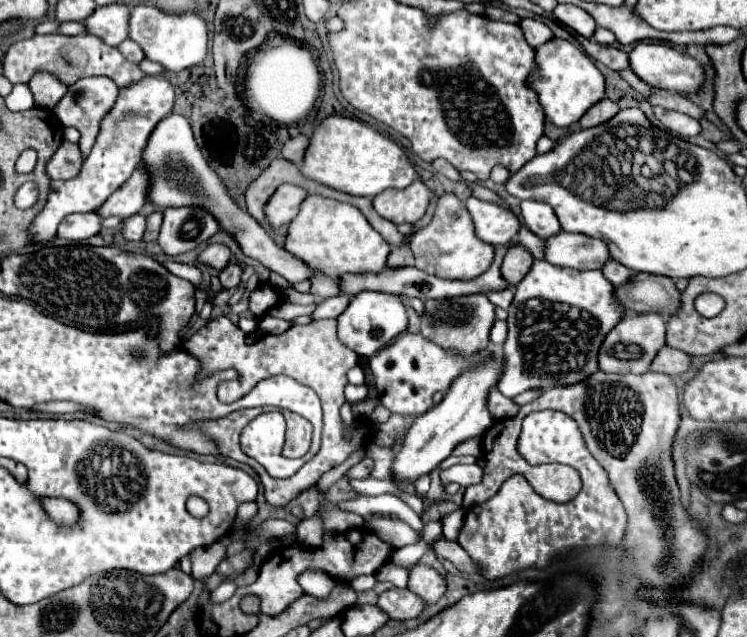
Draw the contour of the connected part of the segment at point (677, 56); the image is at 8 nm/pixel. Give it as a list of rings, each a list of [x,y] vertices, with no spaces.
[[[637,43],[635,49],[629,53],[631,59],[631,69],[649,85],[649,87],[659,87],[667,91],[675,91],[681,95],[691,95],[699,93],[705,81],[705,69],[699,61],[693,57],[677,51],[675,47],[663,45],[663,43]]]

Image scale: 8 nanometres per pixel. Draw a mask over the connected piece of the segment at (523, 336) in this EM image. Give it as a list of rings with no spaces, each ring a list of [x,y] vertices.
[[[539,259],[533,261],[531,271],[515,287],[515,299],[507,311],[509,335],[503,347],[503,371],[497,381],[497,389],[505,397],[515,397],[527,389],[547,389],[585,381],[599,371],[597,353],[605,335],[623,319],[623,305],[615,297],[615,287],[601,271],[565,269]]]

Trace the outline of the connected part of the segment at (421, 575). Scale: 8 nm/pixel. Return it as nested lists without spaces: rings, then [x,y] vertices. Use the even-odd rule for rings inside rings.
[[[415,565],[409,571],[409,589],[423,597],[425,603],[437,603],[437,599],[445,593],[447,583],[445,575],[435,571],[429,565]]]

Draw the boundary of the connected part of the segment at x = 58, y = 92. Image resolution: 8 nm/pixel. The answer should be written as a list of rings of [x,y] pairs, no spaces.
[[[35,75],[29,89],[35,97],[35,105],[45,109],[53,109],[67,91],[67,87],[57,83],[57,79],[51,79],[51,75]]]

